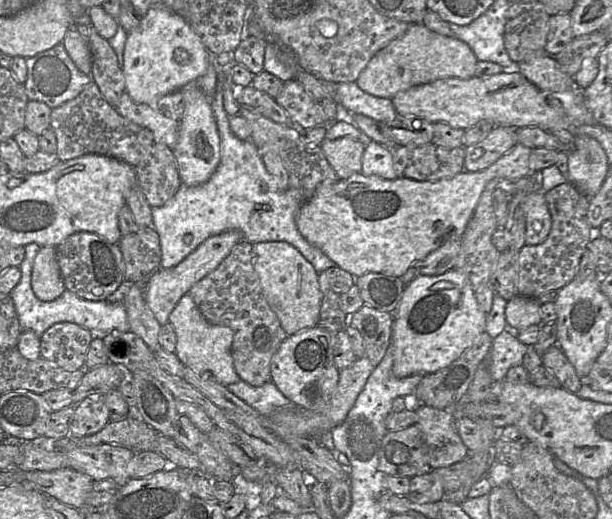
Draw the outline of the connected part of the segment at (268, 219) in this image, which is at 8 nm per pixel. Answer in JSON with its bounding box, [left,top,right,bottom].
[152,60,336,273]

